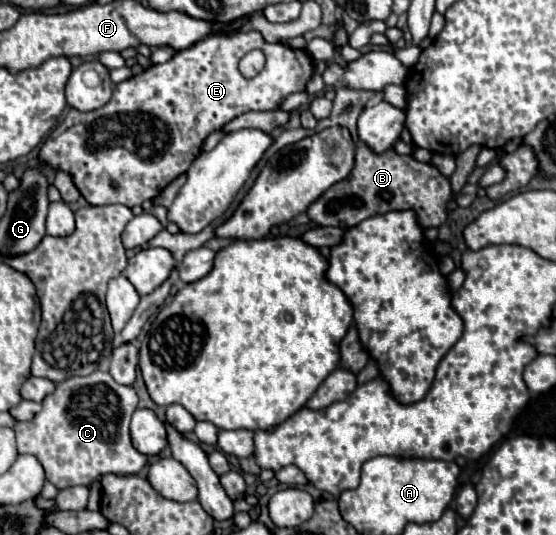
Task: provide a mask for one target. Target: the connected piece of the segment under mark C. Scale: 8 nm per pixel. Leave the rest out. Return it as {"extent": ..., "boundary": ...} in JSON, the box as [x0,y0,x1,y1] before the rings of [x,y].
{"extent":[16,370,148,490],"boundary":[[[96,370],[90,376],[74,376],[66,382],[56,384],[56,390],[42,400],[42,410],[30,422],[16,422],[18,454],[32,454],[38,458],[50,480],[58,490],[66,486],[90,486],[98,476],[104,474],[138,474],[146,464],[148,456],[138,452],[130,442],[130,418],[138,406],[138,396],[132,386],[118,384],[108,372]]]}

